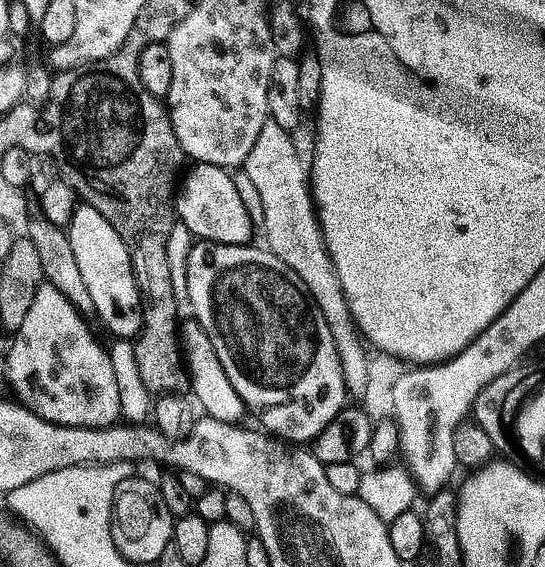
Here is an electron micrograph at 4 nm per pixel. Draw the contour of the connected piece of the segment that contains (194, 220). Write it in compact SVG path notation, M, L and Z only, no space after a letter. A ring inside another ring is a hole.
M211 164L194 165L194 170L185 178L181 195L175 203L176 217L186 226L194 239L214 242L219 245L250 245L253 238L253 218L245 207L245 198L233 183L234 175L223 167Z

